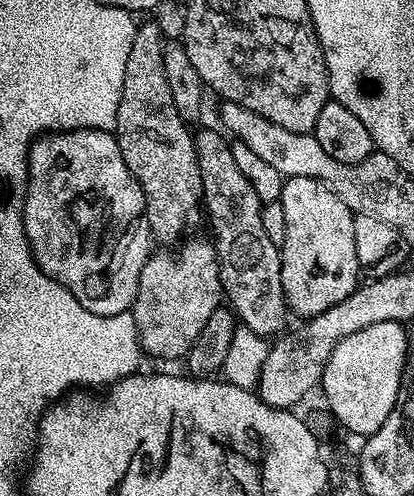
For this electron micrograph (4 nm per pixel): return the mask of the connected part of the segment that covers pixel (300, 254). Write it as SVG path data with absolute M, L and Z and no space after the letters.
M307 176L284 179L280 202L286 217L286 240L280 246L282 290L288 309L306 320L339 304L359 285L354 213L331 188Z

